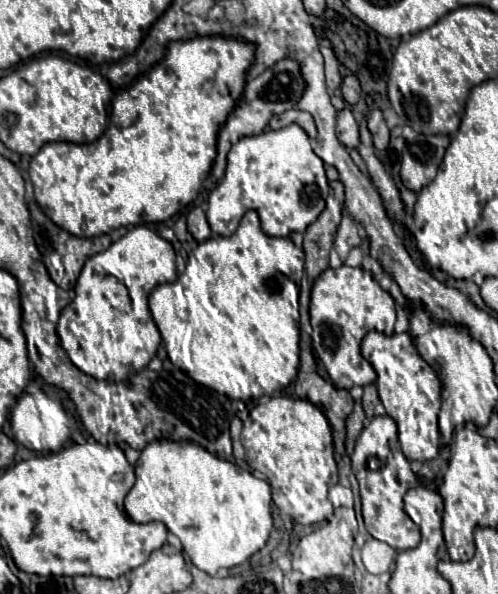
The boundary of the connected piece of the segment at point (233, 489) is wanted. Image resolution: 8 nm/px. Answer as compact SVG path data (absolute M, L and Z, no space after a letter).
M156 439L148 443L140 451L134 473L136 483L124 499L126 515L134 523L162 521L168 527L168 531L172 531L182 541L184 553L192 559L192 563L198 569L216 575L218 569L230 569L234 565L240 565L266 545L268 535L272 531L272 497L266 479L256 477L250 471L238 471L238 467L232 461L220 459L216 453L206 451L202 445L194 441L172 439Z

